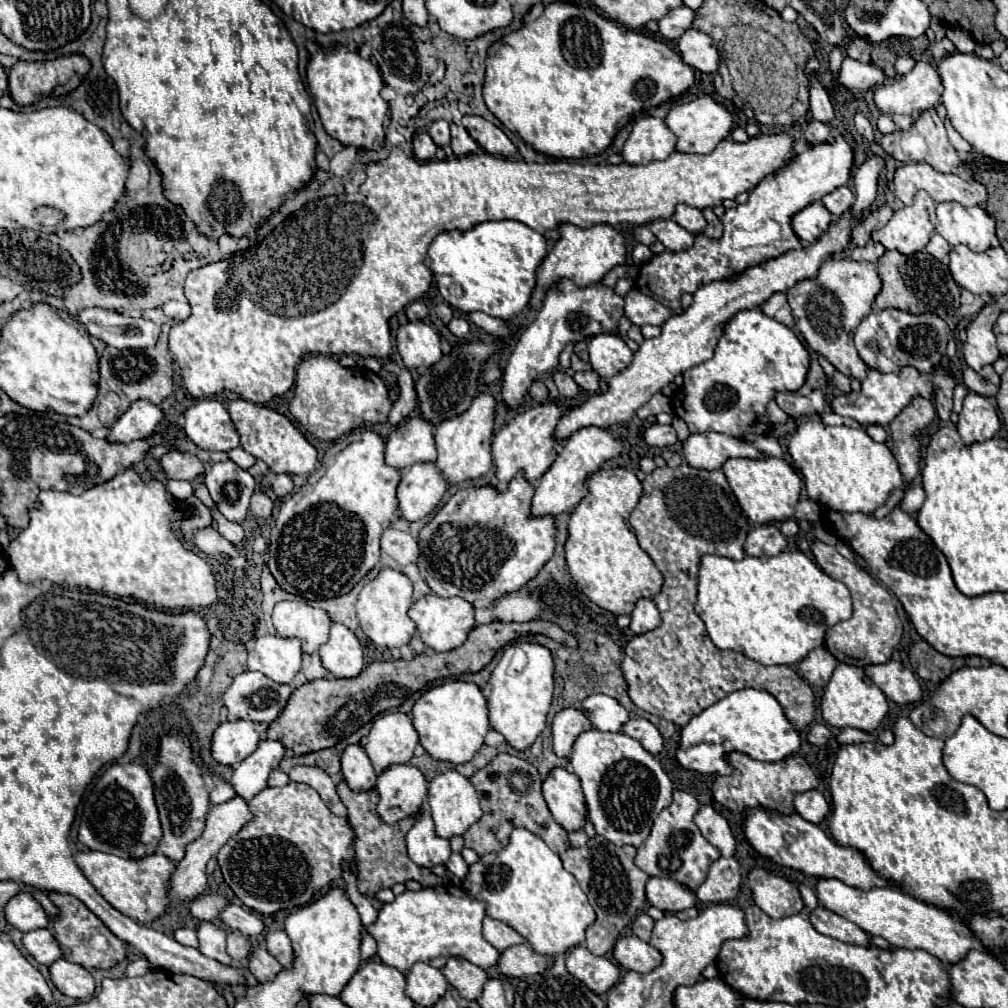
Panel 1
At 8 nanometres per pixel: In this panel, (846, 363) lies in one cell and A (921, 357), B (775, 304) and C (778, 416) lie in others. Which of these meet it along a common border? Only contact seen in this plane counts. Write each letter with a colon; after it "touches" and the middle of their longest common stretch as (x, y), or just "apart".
A: touches (854, 344)
B: touches (791, 310)
C: apart

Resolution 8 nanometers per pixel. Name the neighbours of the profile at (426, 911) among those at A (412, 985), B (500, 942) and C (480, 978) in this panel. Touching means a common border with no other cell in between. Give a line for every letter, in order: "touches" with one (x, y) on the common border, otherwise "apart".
A: touches (427, 964)
B: touches (485, 938)
C: touches (465, 960)

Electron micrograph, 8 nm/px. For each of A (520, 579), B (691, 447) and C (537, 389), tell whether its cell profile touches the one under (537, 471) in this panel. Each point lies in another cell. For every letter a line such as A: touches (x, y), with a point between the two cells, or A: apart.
A: touches (512, 479)
B: apart
C: touches (539, 403)

